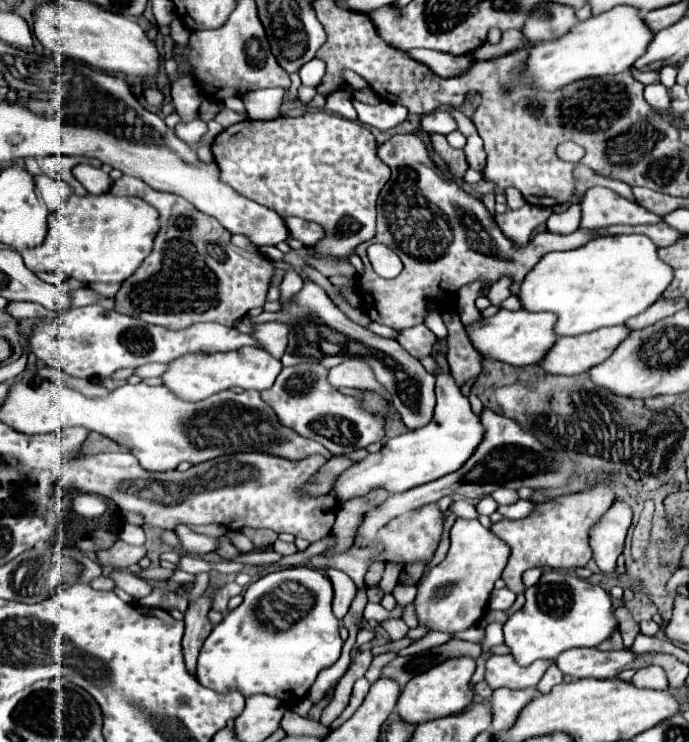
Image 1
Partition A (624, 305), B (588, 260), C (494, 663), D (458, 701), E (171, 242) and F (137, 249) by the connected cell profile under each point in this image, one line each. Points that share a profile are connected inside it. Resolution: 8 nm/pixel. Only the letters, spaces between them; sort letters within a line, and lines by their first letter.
A B
C
D
E
F

